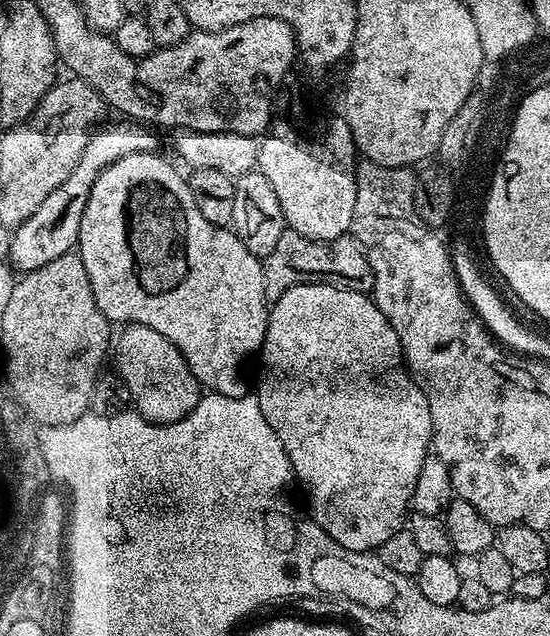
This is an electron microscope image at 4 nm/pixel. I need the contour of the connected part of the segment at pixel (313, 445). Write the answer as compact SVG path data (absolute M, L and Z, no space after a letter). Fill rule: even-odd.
M296 282L291 286L285 287L284 291L275 297L274 303L268 309L268 325L266 326L266 334L264 335L264 343L258 349L258 357L260 356L260 389L258 395L260 405L262 406L262 414L266 414L266 422L270 422L270 426L274 430L274 434L278 436L282 442L282 446L288 460L292 463L291 475L300 479L300 484L304 487L304 492L308 495L308 508L310 511L310 519L324 531L325 536L330 537L334 542L338 542L338 546L342 546L351 552L370 552L375 553L382 546L382 542L386 542L386 538L394 538L394 534L401 531L406 524L406 509L410 504L412 495L412 487L416 485L416 479L420 473L420 467L424 461L424 457L429 455L430 445L432 443L432 419L430 418L430 406L426 402L426 394L420 389L419 384L412 378L411 372L408 371L404 357L400 350L400 339L398 334L394 334L394 326L390 326L390 322L386 318L386 314L382 314L382 310L378 310L375 300L366 292L355 292L349 288L339 288L338 286L330 286L329 284L321 284L319 282Z

